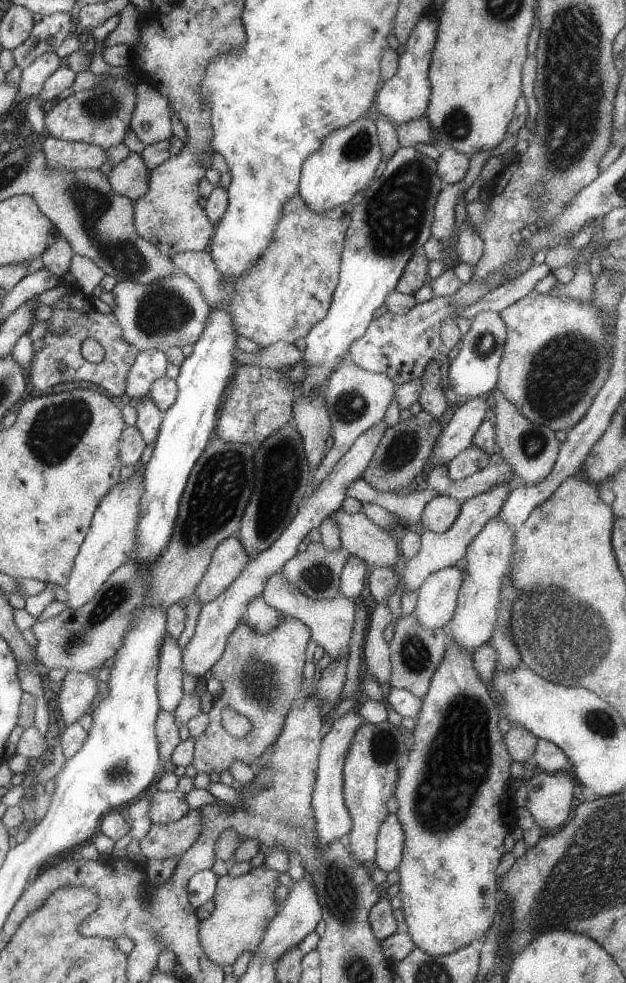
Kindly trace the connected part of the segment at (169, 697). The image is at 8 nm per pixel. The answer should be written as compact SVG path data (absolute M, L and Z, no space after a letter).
M167 632L159 649L156 693L160 710L172 713L181 697L182 650Z

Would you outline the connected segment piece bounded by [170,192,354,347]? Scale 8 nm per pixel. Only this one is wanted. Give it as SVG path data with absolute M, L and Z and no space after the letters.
M296 192L283 205L279 220L272 230L272 241L264 248L263 254L248 268L248 271L227 287L220 282L220 274L215 268L209 251L183 251L170 257L176 270L187 274L195 284L200 286L205 302L211 307L225 309L232 318L235 334L249 338L266 347L277 340L293 343L297 338L303 338L309 329L319 322L331 304L332 292L338 283L340 271L340 254L345 231L350 223L351 202L330 208L319 215L314 213L303 202Z

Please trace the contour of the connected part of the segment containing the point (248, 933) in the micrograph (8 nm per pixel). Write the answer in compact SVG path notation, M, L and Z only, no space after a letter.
M262 867L250 868L246 874L230 877L223 875L217 879L214 895L212 896L213 910L207 918L198 922L198 937L201 948L212 963L225 967L231 967L241 953L253 954L260 943L264 929L268 921L278 908L278 901L273 895L273 889L280 885L277 881L279 873L270 868Z

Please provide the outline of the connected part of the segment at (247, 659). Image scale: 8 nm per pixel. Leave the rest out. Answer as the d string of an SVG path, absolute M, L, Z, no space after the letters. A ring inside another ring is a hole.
M281 616L283 618L269 632L257 632L243 619L227 635L223 652L208 673L221 683L221 694L213 698L208 711L208 724L194 741L192 766L197 773L220 774L233 760L250 765L269 744L275 742L286 714L296 705L310 630L299 619ZM225 707L249 720L251 730L247 734L235 738L222 727L220 716Z

